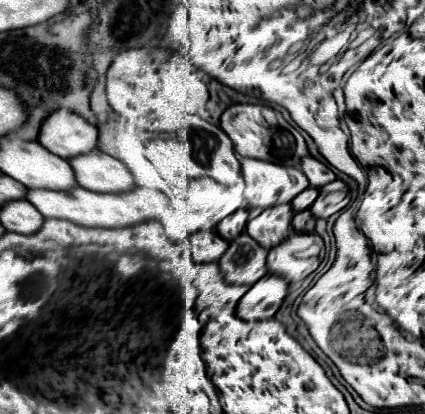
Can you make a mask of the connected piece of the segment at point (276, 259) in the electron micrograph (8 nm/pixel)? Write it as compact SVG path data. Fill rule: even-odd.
M290 230L288 238L282 240L276 248L270 250L268 254L268 272L278 274L286 278L288 282L302 282L310 272L314 272L320 264L320 260L308 258L308 260L298 260L296 254L306 250L310 244L322 244L318 234L300 234L296 230Z

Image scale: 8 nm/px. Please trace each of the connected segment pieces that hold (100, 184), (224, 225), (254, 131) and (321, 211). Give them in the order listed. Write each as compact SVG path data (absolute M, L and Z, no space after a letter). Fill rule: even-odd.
M100 150L74 156L70 166L74 168L76 182L94 192L128 192L136 186L130 170Z
M242 208L236 210L234 214L226 216L226 218L220 220L220 224L218 224L218 232L220 232L220 236L224 236L224 240L232 242L232 240L244 230L246 220L248 220L248 212L242 210Z
M232 104L220 118L220 126L224 132L228 132L228 138L234 144L234 150L240 156L246 158L256 158L256 160L268 160L274 164L284 164L284 166L300 166L300 160L308 154L304 136L290 126L284 118L280 118L280 126L272 128L266 118L262 116L262 108L258 104Z
M334 180L334 182L326 184L324 188L320 188L320 196L314 200L310 212L314 214L314 218L326 220L332 214L340 212L348 202L350 202L348 186L342 180Z

